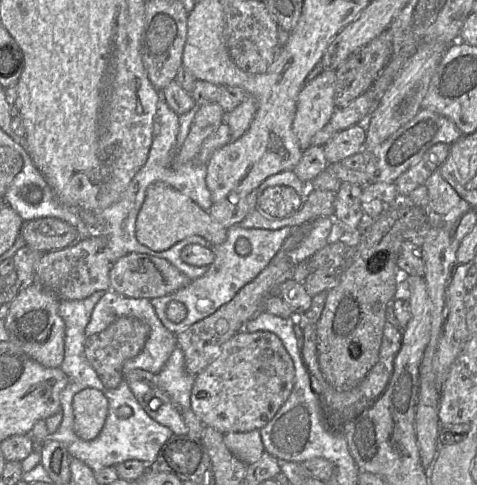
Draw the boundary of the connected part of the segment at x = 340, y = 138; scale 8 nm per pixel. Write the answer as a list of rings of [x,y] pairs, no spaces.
[[[368,119],[339,131],[325,146],[324,151],[328,161],[340,163],[364,149],[368,129]]]

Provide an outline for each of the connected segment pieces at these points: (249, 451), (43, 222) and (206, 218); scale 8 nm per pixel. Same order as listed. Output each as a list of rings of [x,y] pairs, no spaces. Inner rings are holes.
[[[259,430],[226,433],[224,443],[246,465],[258,461],[265,452]]]
[[[57,218],[24,221],[20,237],[25,246],[42,253],[66,248],[81,239],[75,226]]]
[[[162,181],[151,184],[136,220],[135,236],[138,242],[152,250],[162,251],[190,235],[201,235],[211,245],[220,245],[227,239],[227,230],[207,210],[170,185]]]

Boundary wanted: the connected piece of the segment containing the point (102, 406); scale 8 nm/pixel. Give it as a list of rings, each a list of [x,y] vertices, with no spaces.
[[[85,388],[73,397],[73,429],[85,440],[95,439],[102,431],[108,415],[108,400],[94,388]]]

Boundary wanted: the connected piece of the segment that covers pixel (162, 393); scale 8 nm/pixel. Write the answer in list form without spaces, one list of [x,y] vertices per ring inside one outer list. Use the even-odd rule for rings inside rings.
[[[176,347],[170,358],[153,379],[154,393],[161,400],[158,409],[148,403],[148,415],[159,424],[168,427],[174,435],[188,434],[183,412],[191,409],[191,392],[195,375],[185,367],[183,351]]]

